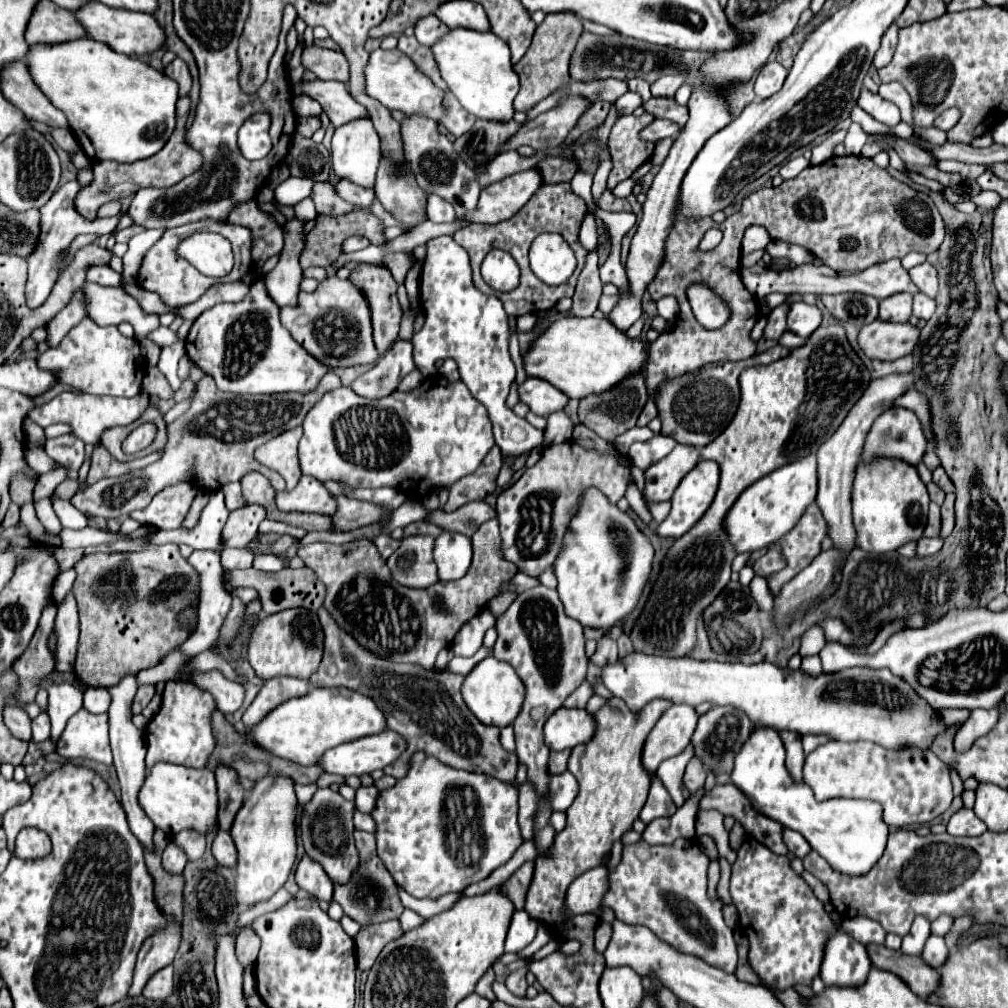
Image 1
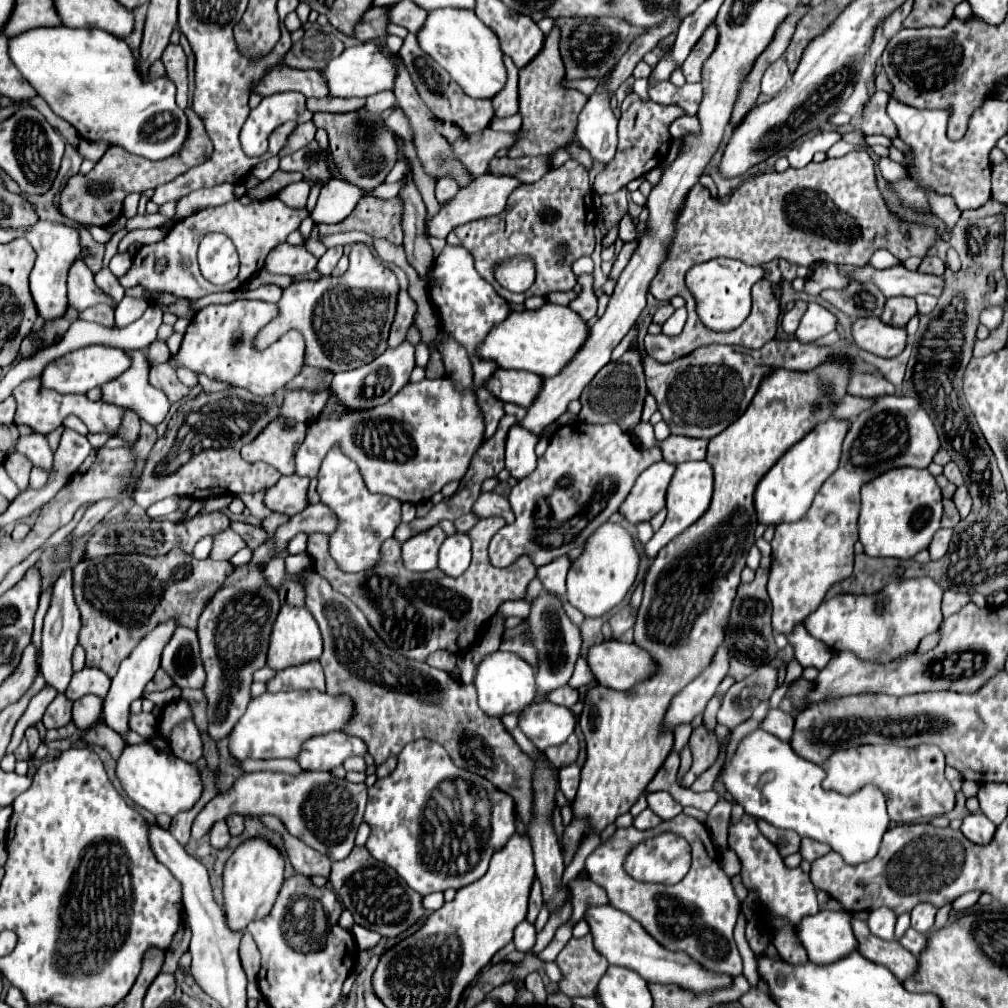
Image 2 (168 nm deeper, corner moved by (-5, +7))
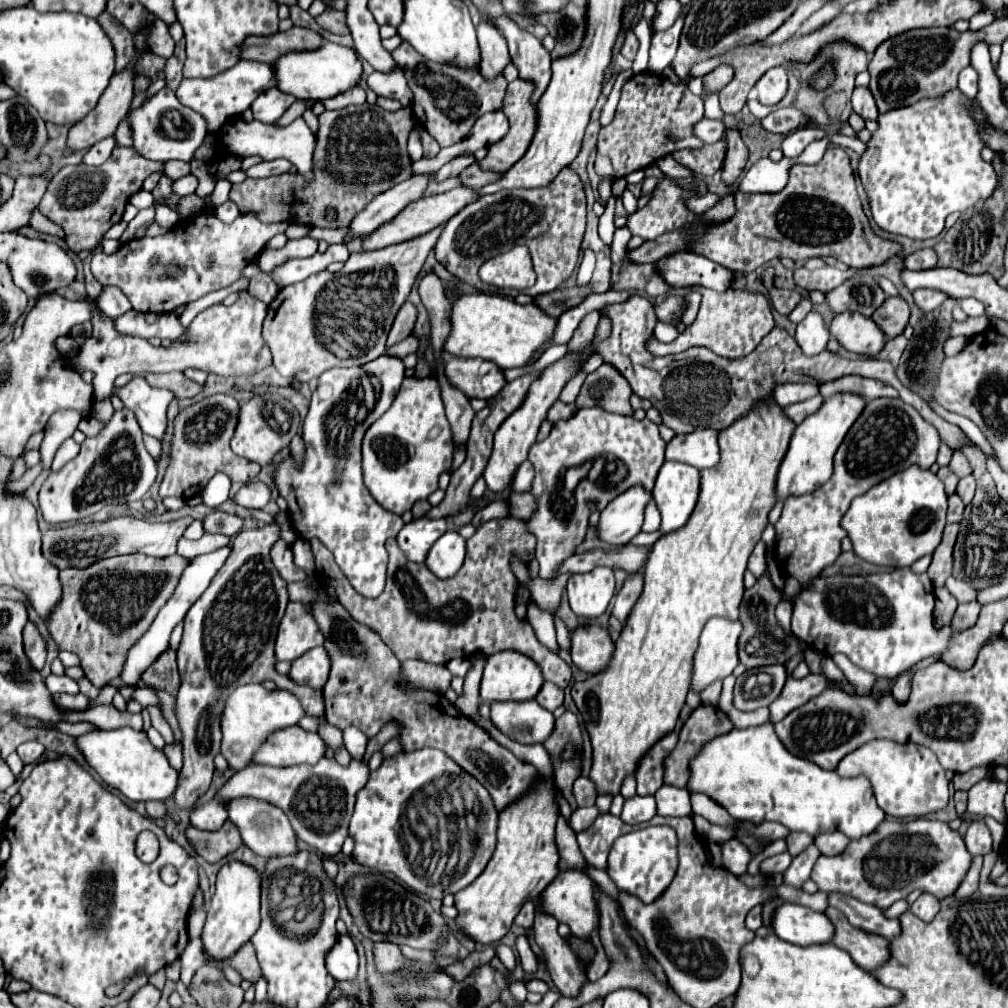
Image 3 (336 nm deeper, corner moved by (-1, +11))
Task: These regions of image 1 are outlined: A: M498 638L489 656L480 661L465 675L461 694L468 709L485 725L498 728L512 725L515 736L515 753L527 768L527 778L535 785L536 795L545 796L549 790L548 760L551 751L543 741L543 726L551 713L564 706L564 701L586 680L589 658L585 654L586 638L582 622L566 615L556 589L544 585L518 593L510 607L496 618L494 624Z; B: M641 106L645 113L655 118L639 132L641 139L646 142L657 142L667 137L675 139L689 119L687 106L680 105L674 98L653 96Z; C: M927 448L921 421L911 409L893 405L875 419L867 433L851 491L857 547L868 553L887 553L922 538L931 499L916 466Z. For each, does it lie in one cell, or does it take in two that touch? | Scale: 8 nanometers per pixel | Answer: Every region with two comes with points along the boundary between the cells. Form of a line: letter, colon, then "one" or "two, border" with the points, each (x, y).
A: two, border (490, 652), (498, 659), (505, 660), (513, 668), (524, 686), (524, 699), (512, 724)
B: two, border (655, 118), (668, 118), (680, 130)
C: two, border (862, 459), (871, 459), (874, 456), (893, 456), (915, 466)

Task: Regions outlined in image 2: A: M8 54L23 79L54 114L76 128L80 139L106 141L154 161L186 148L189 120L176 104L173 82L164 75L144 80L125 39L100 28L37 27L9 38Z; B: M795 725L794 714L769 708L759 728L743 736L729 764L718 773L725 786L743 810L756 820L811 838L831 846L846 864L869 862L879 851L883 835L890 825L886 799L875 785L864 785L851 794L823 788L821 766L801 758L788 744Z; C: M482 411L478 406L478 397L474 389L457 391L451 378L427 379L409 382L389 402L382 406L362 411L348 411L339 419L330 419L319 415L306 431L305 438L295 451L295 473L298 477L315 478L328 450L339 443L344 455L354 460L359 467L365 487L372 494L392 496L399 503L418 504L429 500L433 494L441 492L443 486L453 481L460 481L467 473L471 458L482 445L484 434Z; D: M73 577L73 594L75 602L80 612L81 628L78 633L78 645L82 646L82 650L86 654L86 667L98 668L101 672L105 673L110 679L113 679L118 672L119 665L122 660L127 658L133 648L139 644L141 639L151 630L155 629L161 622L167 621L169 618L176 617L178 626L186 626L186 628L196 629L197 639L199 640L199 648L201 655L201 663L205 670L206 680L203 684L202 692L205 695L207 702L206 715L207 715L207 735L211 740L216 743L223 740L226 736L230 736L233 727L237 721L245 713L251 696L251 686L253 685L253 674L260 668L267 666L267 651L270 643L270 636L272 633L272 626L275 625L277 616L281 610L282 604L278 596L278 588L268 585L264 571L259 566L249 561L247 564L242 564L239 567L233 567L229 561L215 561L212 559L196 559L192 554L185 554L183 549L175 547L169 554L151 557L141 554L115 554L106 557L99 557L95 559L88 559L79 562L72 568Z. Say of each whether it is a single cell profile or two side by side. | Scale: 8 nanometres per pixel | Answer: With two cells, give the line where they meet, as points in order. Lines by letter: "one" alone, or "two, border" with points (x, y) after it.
A: one
B: two, border (759, 728), (783, 739), (787, 743)
C: one
D: two, border (234, 567), (202, 608), (196, 621), (196, 628)

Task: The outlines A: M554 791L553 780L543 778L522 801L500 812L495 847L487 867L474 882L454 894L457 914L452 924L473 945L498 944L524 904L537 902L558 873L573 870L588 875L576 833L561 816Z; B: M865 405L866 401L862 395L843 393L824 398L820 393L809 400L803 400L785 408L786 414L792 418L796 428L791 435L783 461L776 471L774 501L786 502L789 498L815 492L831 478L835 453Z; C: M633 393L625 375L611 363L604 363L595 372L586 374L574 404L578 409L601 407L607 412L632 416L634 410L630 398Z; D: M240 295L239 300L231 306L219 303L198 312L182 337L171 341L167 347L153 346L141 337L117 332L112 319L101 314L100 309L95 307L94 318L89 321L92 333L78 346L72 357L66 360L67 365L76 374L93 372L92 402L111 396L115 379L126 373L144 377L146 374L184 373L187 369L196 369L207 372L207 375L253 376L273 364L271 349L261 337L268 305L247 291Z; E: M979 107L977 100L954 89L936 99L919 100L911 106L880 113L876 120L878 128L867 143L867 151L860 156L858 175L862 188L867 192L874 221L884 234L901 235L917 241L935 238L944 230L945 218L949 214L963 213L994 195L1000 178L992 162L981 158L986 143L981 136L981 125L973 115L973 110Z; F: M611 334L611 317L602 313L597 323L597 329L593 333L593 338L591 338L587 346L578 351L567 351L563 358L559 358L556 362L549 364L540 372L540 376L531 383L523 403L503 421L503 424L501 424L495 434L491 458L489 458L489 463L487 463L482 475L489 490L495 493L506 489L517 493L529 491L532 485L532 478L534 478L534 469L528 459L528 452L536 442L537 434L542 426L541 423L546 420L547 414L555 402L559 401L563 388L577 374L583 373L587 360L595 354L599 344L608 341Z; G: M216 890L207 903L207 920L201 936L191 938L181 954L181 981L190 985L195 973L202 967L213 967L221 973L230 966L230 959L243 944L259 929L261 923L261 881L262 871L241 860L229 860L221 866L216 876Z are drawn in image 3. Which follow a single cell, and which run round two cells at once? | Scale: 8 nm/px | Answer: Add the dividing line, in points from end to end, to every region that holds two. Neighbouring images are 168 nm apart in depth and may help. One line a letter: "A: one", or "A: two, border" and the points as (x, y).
A: two, border (559, 813), (554, 828), (554, 841), (558, 855), (556, 864), (558, 872)
B: two, border (824, 398), (822, 404), (814, 412), (804, 417), (796, 425)
C: one
D: one
E: one
F: two, border (527, 459), (525, 458), (521, 461), (514, 469), (510, 478), (510, 488)
G: two, border (201, 936), (204, 949), (212, 957), (229, 959)

